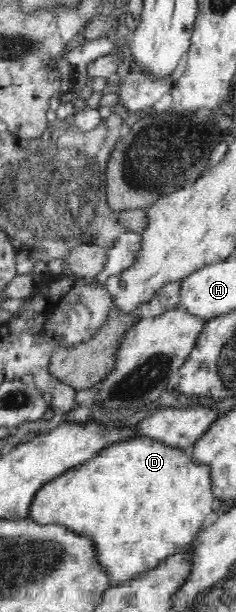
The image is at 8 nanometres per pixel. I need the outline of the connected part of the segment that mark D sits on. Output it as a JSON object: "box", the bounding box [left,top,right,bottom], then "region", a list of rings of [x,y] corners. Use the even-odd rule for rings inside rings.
{"box":[30,436,214,587],"region":[[[142,436],[136,439],[122,441],[120,444],[112,445],[112,447],[102,449],[97,456],[94,456],[90,461],[82,463],[68,469],[64,475],[56,477],[50,481],[49,484],[44,485],[40,491],[34,497],[33,505],[31,508],[30,517],[33,521],[40,523],[41,525],[50,525],[50,523],[56,523],[76,531],[77,533],[85,534],[86,537],[90,537],[95,540],[100,553],[101,563],[106,572],[109,573],[111,578],[111,587],[122,585],[122,582],[130,581],[137,573],[152,569],[154,566],[158,566],[166,559],[174,554],[178,549],[178,546],[191,544],[196,535],[200,533],[204,520],[210,513],[212,513],[212,501],[214,501],[214,492],[212,489],[212,465],[206,464],[206,462],[198,462],[194,460],[192,453],[186,448],[180,448],[173,446],[165,441],[158,441],[153,437]]]}

